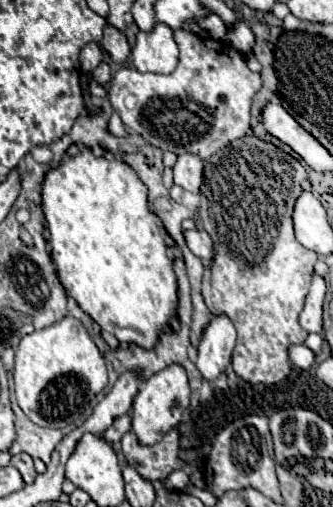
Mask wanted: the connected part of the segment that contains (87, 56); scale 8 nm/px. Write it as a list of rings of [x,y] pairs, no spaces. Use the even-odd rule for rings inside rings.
[[[87,43],[81,53],[79,53],[79,61],[81,61],[81,69],[85,73],[91,73],[99,63],[101,63],[103,55],[101,55],[101,49],[97,43]]]

